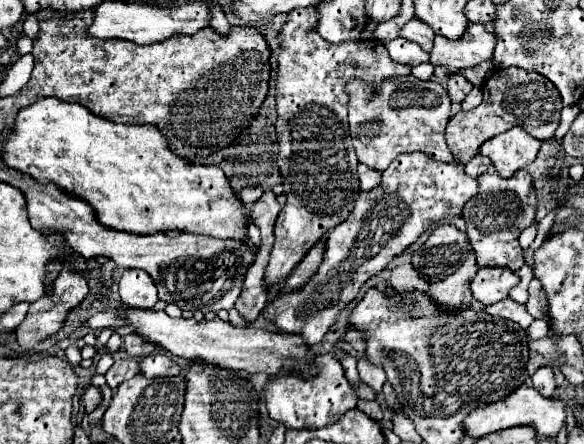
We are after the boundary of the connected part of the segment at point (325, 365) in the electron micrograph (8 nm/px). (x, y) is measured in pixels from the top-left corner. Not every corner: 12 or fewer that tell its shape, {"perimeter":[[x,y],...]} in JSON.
{"perimeter":[[333,354],[315,378],[277,376],[269,416],[287,428],[323,428],[357,406]]}

